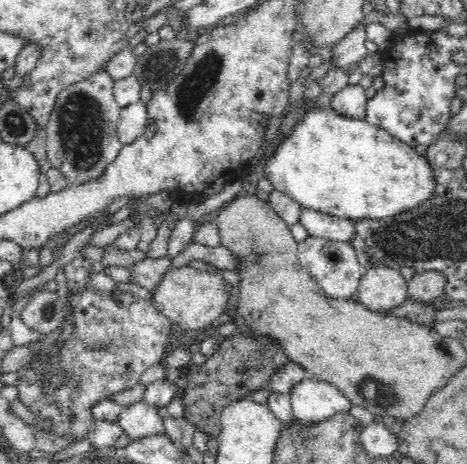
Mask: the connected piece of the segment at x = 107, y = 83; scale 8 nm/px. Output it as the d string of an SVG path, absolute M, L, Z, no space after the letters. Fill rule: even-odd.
M106 70L69 86L66 90L63 90L62 94L59 94L57 102L55 102L55 109L51 112L50 122L45 129L47 133L46 149L52 167L58 169L66 178L66 188L79 186L79 184L85 184L91 179L103 176L106 168L112 162L115 162L124 146L117 133L121 110L122 108L115 99L114 81Z

